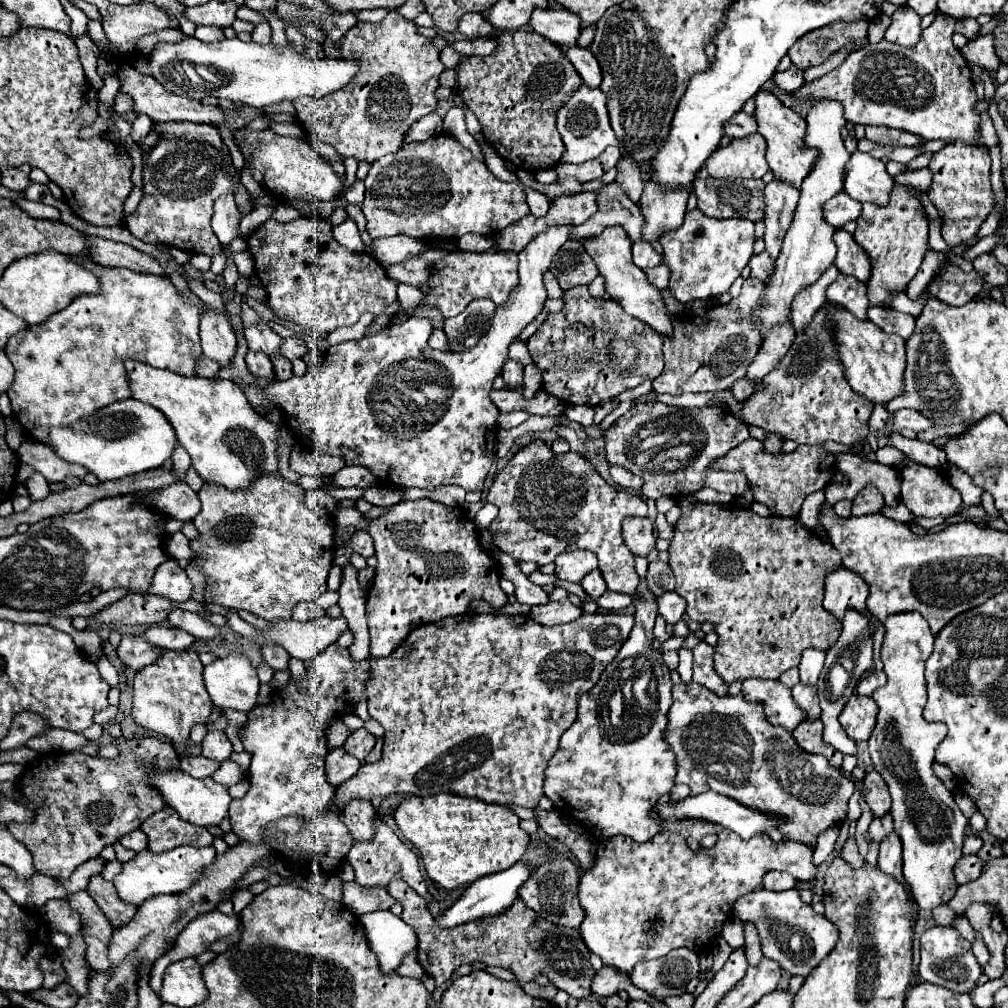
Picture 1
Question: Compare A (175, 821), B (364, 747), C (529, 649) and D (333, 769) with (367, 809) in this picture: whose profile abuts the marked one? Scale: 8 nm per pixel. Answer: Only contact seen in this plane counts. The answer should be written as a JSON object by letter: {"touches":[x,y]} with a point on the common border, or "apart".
{"A":"apart","B":"apart","C":{"touches":[356,798]},"D":"apart"}

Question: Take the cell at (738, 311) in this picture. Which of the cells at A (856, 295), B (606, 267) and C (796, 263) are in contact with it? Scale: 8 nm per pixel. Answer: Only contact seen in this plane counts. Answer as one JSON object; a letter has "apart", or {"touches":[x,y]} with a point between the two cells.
{"A":"apart","B":{"touches":[673,328]},"C":{"touches":[757,309]}}

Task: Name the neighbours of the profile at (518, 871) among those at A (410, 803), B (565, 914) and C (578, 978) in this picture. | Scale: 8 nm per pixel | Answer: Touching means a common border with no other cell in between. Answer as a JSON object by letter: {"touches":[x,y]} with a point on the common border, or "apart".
{"A":{"touches":[493,872]},"B":{"touches":[525,882]},"C":{"touches":[474,920]}}

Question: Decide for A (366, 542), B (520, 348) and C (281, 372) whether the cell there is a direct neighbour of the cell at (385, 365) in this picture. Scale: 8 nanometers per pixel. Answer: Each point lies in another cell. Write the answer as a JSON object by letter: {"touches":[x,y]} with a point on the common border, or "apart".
{"A":"apart","B":{"touches":[509,346]},"C":{"touches":[284,379]}}

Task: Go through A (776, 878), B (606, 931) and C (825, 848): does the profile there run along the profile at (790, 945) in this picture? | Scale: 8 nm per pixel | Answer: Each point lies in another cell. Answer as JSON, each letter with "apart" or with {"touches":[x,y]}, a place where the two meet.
{"A":{"touches":[777,891]},"B":{"touches":[739,898]},"C":"apart"}

